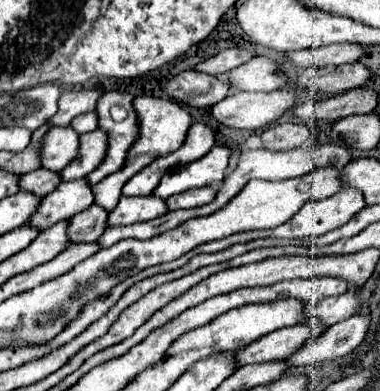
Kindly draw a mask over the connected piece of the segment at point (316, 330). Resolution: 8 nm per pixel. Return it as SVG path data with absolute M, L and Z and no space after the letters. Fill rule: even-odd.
M316 323L314 326L296 324L284 327L284 329L264 335L262 339L240 349L234 359L236 359L238 367L250 365L250 363L268 363L268 361L288 359L292 355L292 351L302 347L302 343L305 343L308 338L318 337L324 330L325 328L320 323Z

